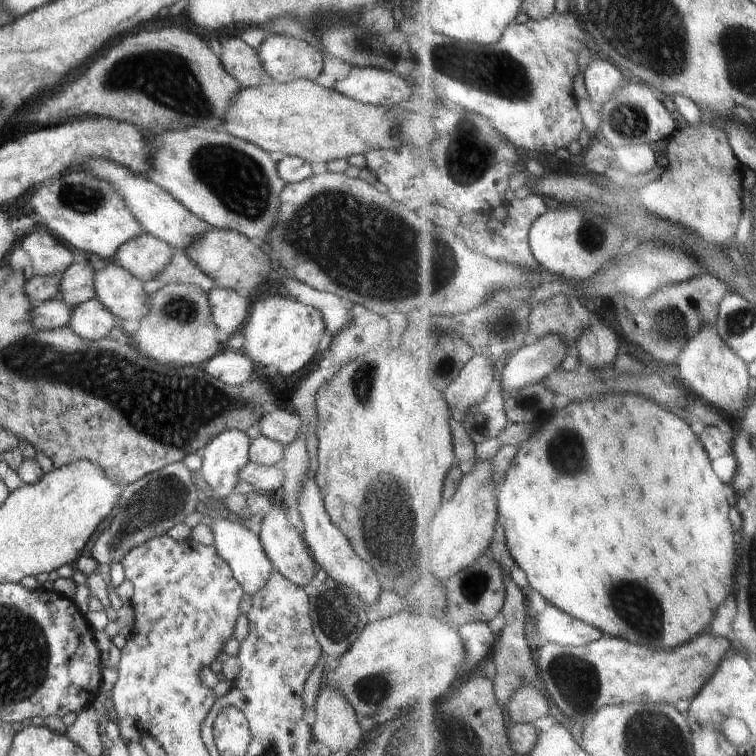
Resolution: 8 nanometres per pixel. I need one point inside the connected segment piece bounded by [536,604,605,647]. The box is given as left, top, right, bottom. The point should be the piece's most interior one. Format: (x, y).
(558, 626)

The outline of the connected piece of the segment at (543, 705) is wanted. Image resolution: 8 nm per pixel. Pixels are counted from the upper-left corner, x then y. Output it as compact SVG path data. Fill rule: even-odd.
M524 684L516 690L506 707L514 724L537 724L552 710L548 696L534 684Z

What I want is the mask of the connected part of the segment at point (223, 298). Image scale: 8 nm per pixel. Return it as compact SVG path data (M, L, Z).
M218 286L207 294L210 314L217 328L229 335L238 332L249 314L251 300L244 298L235 290Z

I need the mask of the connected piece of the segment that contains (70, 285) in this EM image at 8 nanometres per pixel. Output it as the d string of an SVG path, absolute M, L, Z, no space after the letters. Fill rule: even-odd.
M78 258L60 278L60 297L66 304L77 307L96 296L94 292L94 268L83 258Z

